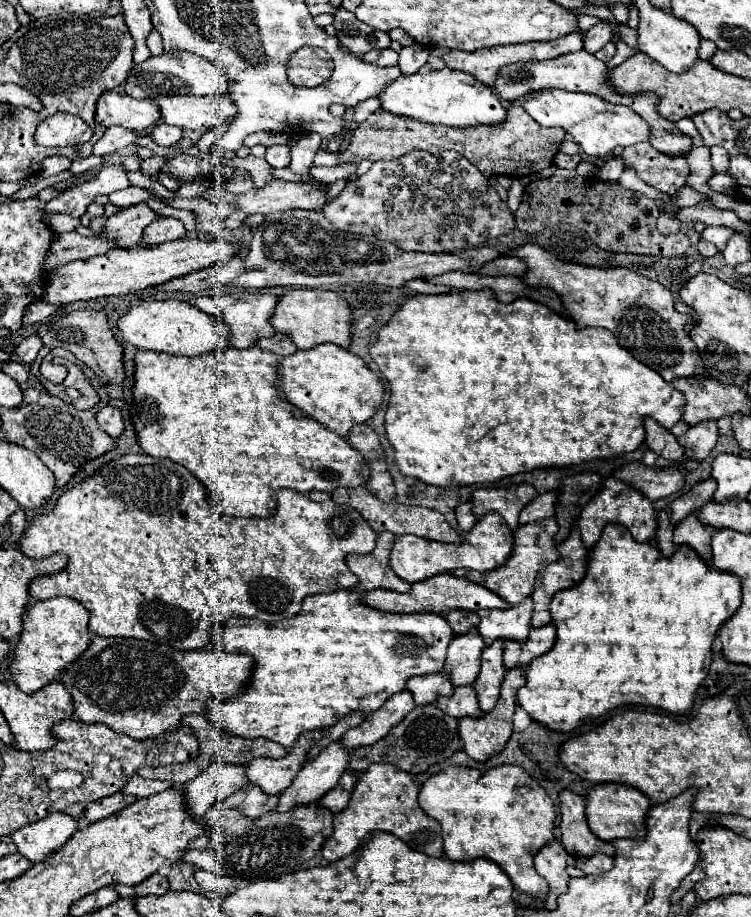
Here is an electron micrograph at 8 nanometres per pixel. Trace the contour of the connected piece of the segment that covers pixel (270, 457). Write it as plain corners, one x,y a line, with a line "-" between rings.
257,344
245,350
237,350
237,348
223,348
219,352
209,352
209,354
201,354
201,356
173,356
173,354
165,354
165,352
145,352
145,350
137,350
135,352
135,380
133,380
133,406
131,406
131,420
135,426
135,434
137,434
137,444
141,446
141,450
149,456
157,456
157,458
169,458
181,466
185,466
211,494
213,500
217,500
215,508
227,516
257,516
257,518
267,518
273,514
277,500
275,500
275,490
277,488
291,488
295,492
311,492
311,490
323,490
323,492
331,492
339,486
361,486
367,482
369,478
369,466
365,462
365,458
347,444
347,440
331,430
327,430
325,426
321,426
319,422
295,412
289,404
285,404
275,390
275,380
279,374
279,356
259,348

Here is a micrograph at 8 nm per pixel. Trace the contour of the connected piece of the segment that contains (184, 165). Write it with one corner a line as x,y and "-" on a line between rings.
181,154
181,156
175,156
175,158
169,158
167,164
161,168
161,172
165,174
173,174
185,182
195,182
199,178
209,178
213,176
213,166
201,158
195,158
195,156
187,156
187,154

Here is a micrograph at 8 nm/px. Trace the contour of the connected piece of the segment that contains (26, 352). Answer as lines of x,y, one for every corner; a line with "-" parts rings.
29,336
15,348
15,354
19,356
21,362
31,364
37,358
37,352
41,350
41,346
43,346
43,342
41,342
39,336

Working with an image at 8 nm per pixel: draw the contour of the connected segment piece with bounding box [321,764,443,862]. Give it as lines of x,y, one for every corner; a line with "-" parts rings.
373,764
369,766
357,780
357,786
351,794
349,806
333,816
333,834
323,842
321,854
325,860
335,862
343,856
349,856
359,842
377,830
395,834
403,842
407,842
415,850
423,850
429,856
443,854
443,840
441,840
441,824
427,816
417,804
419,786
411,778
411,774
403,772
391,764

